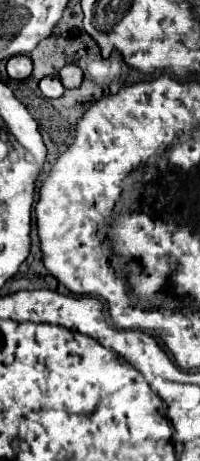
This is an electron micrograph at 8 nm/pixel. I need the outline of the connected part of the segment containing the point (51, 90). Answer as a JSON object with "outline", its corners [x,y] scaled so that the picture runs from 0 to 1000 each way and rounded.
{"outline":[[[290,163],[220,167],[220,171],[200,176],[200,193],[210,193],[210,202],[220,202],[230,210],[250,210],[250,215],[290,215],[290,210],[320,202],[320,184],[310,184],[310,176],[300,176]]]}

